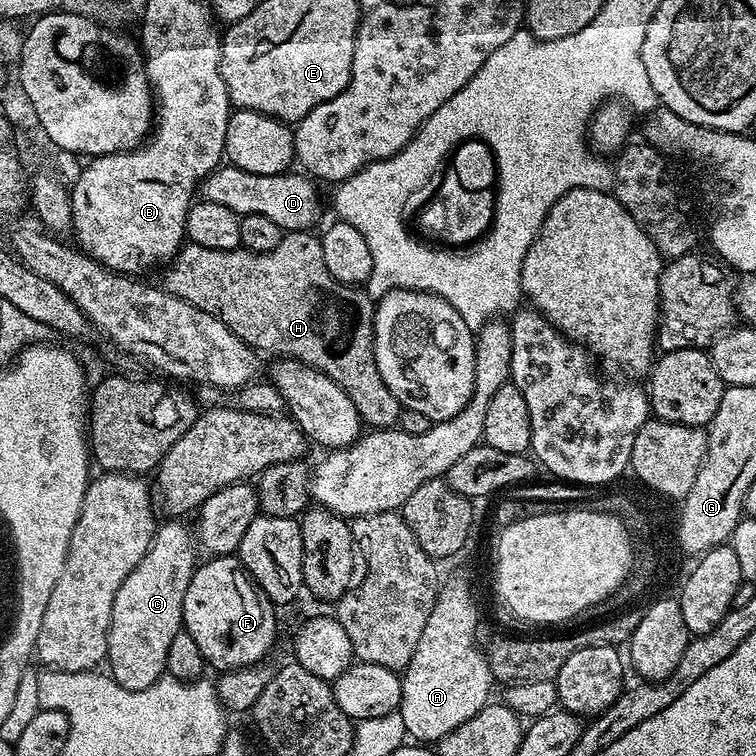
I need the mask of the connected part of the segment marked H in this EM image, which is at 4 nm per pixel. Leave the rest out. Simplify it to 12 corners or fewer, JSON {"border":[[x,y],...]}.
{"border":[[320,236],[269,252],[185,243],[163,287],[261,353],[302,360],[369,429],[378,374],[374,301]]}

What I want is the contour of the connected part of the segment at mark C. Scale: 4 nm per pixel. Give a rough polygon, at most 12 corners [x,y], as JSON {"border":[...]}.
{"border":[[164,522],[114,594],[107,667],[126,690],[166,672],[198,545]]}

